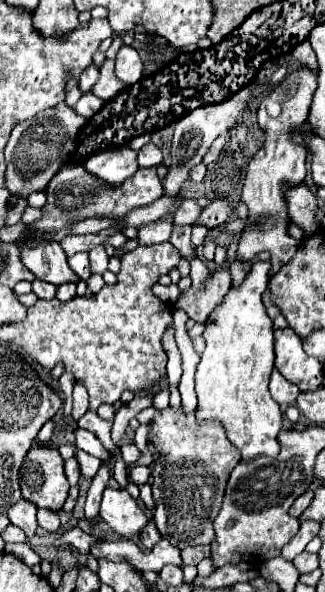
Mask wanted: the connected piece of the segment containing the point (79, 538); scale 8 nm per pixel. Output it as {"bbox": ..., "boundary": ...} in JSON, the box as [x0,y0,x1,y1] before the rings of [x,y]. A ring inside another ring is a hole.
{"bbox":[54,528,98,566],"boundary":[[[72,528],[72,530],[66,530],[66,532],[54,542],[54,546],[60,548],[64,542],[70,542],[72,546],[76,546],[76,548],[82,552],[82,557],[80,557],[79,562],[87,566],[86,555],[90,552],[90,546],[92,546],[96,540],[98,540],[96,536],[90,536],[90,534],[82,532],[80,528]]]}

